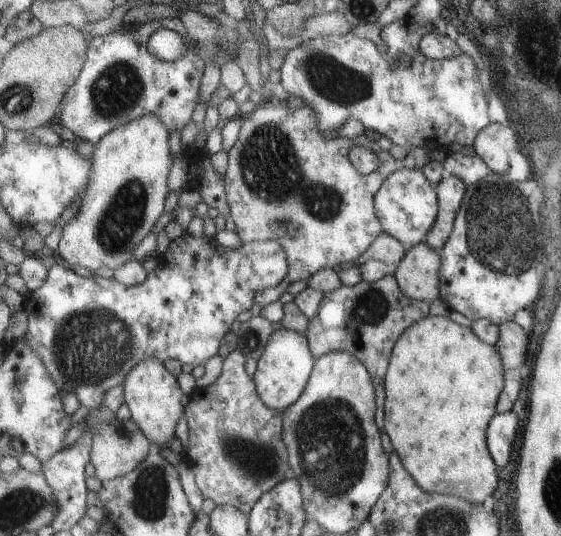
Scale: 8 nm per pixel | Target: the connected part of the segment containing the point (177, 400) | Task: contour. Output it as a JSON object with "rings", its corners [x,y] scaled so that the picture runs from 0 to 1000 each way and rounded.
{"rings":[[[278,668],[253,672],[221,715],[223,752],[234,767],[234,780],[253,799],[260,815],[271,825],[275,838],[303,832],[303,823],[314,815],[314,793],[324,774],[332,774],[324,744],[332,741],[316,705]]]}

